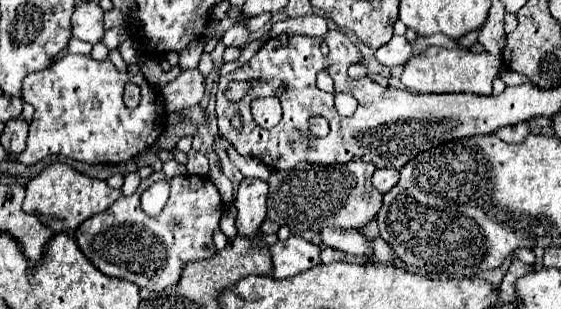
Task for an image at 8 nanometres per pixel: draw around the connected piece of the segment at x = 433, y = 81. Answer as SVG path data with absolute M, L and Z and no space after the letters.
M429 47L415 59L409 59L401 73L401 83L413 93L475 93L491 95L491 83L497 77L501 55L471 53L469 49L453 47Z

